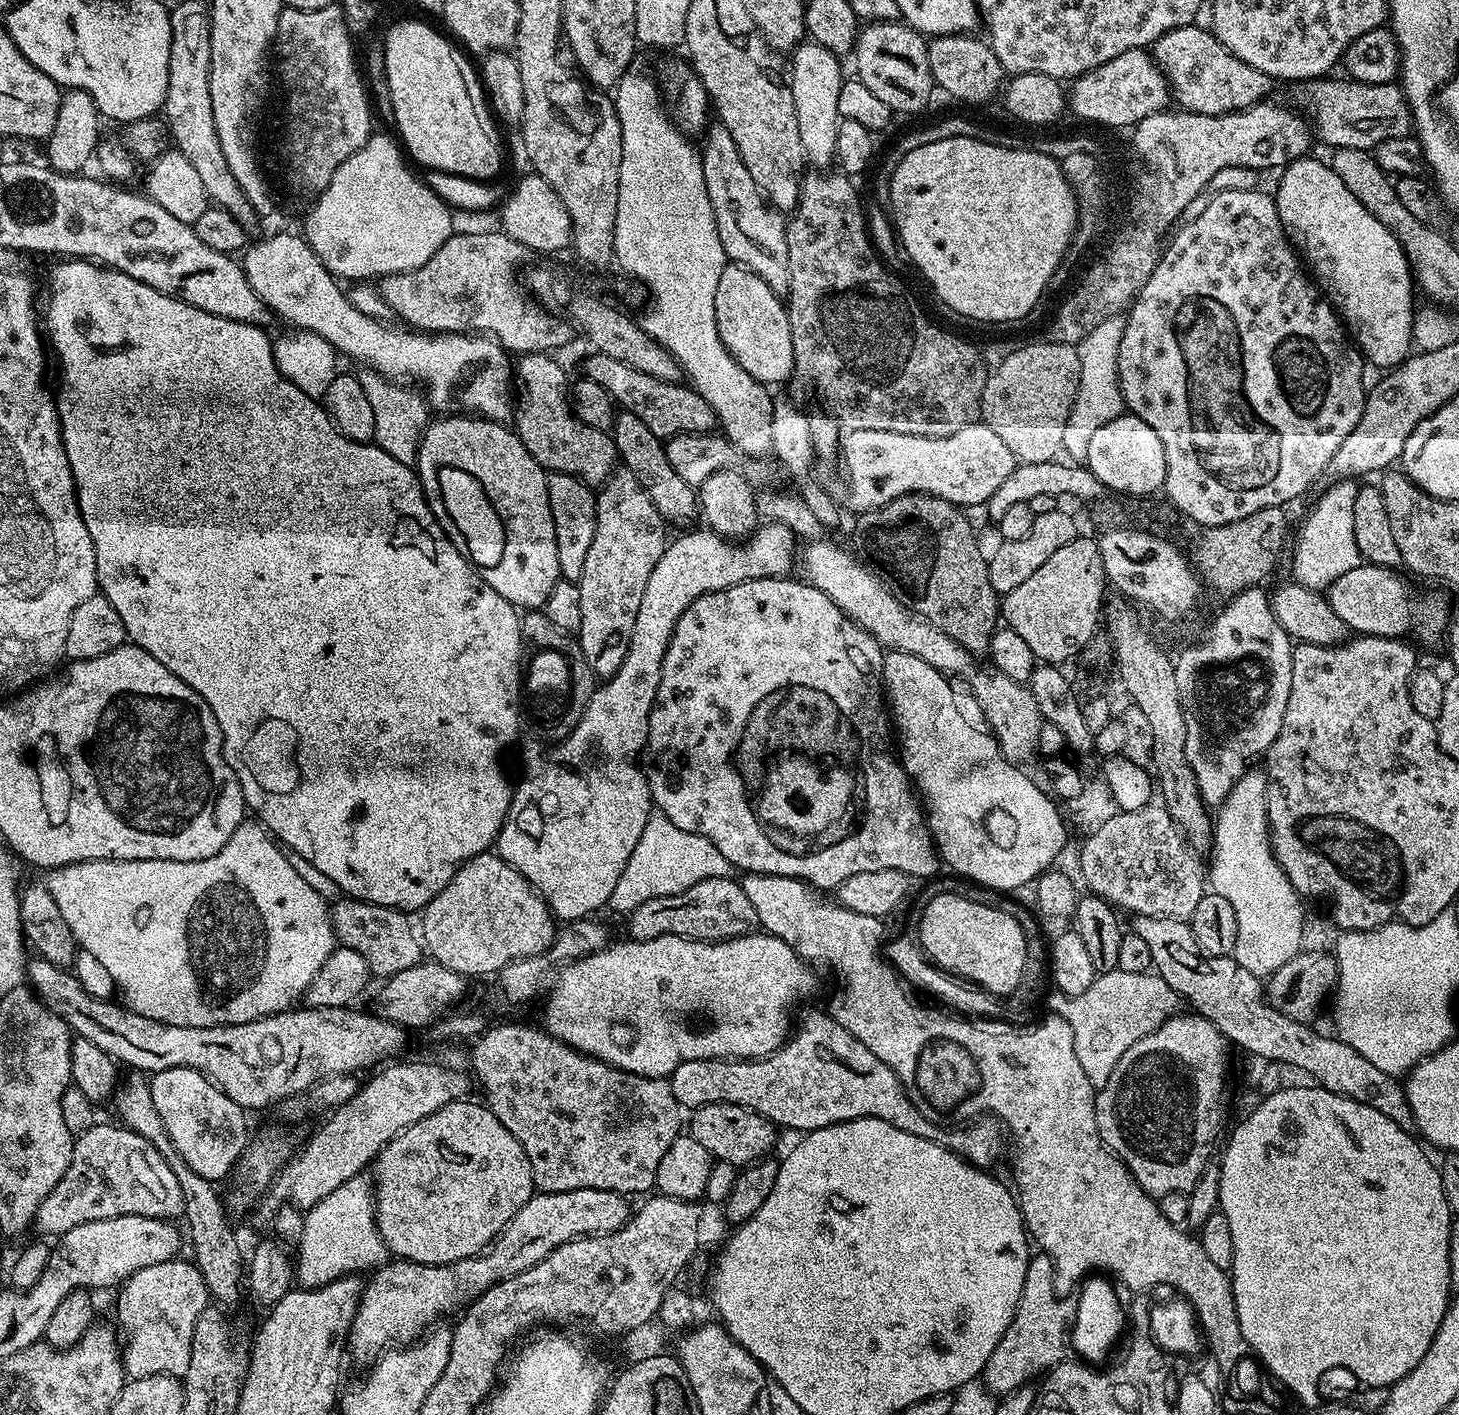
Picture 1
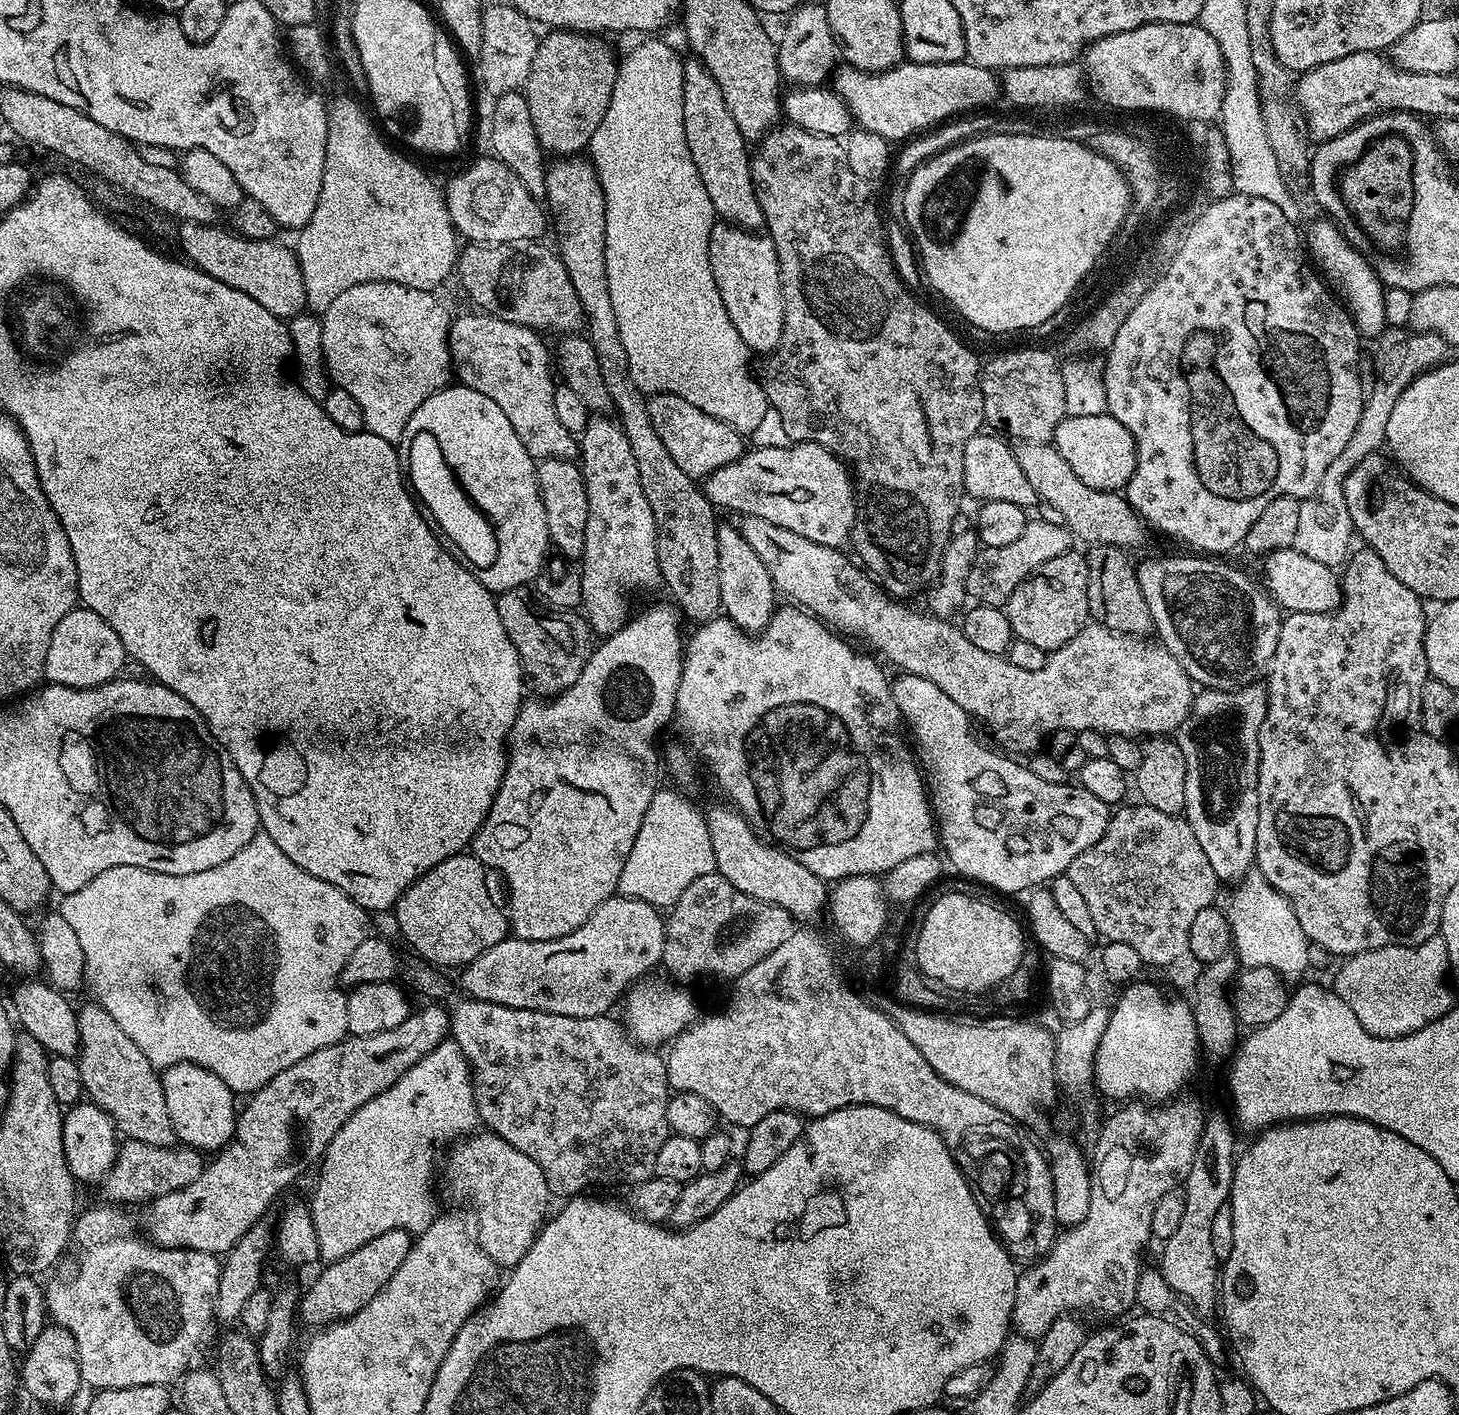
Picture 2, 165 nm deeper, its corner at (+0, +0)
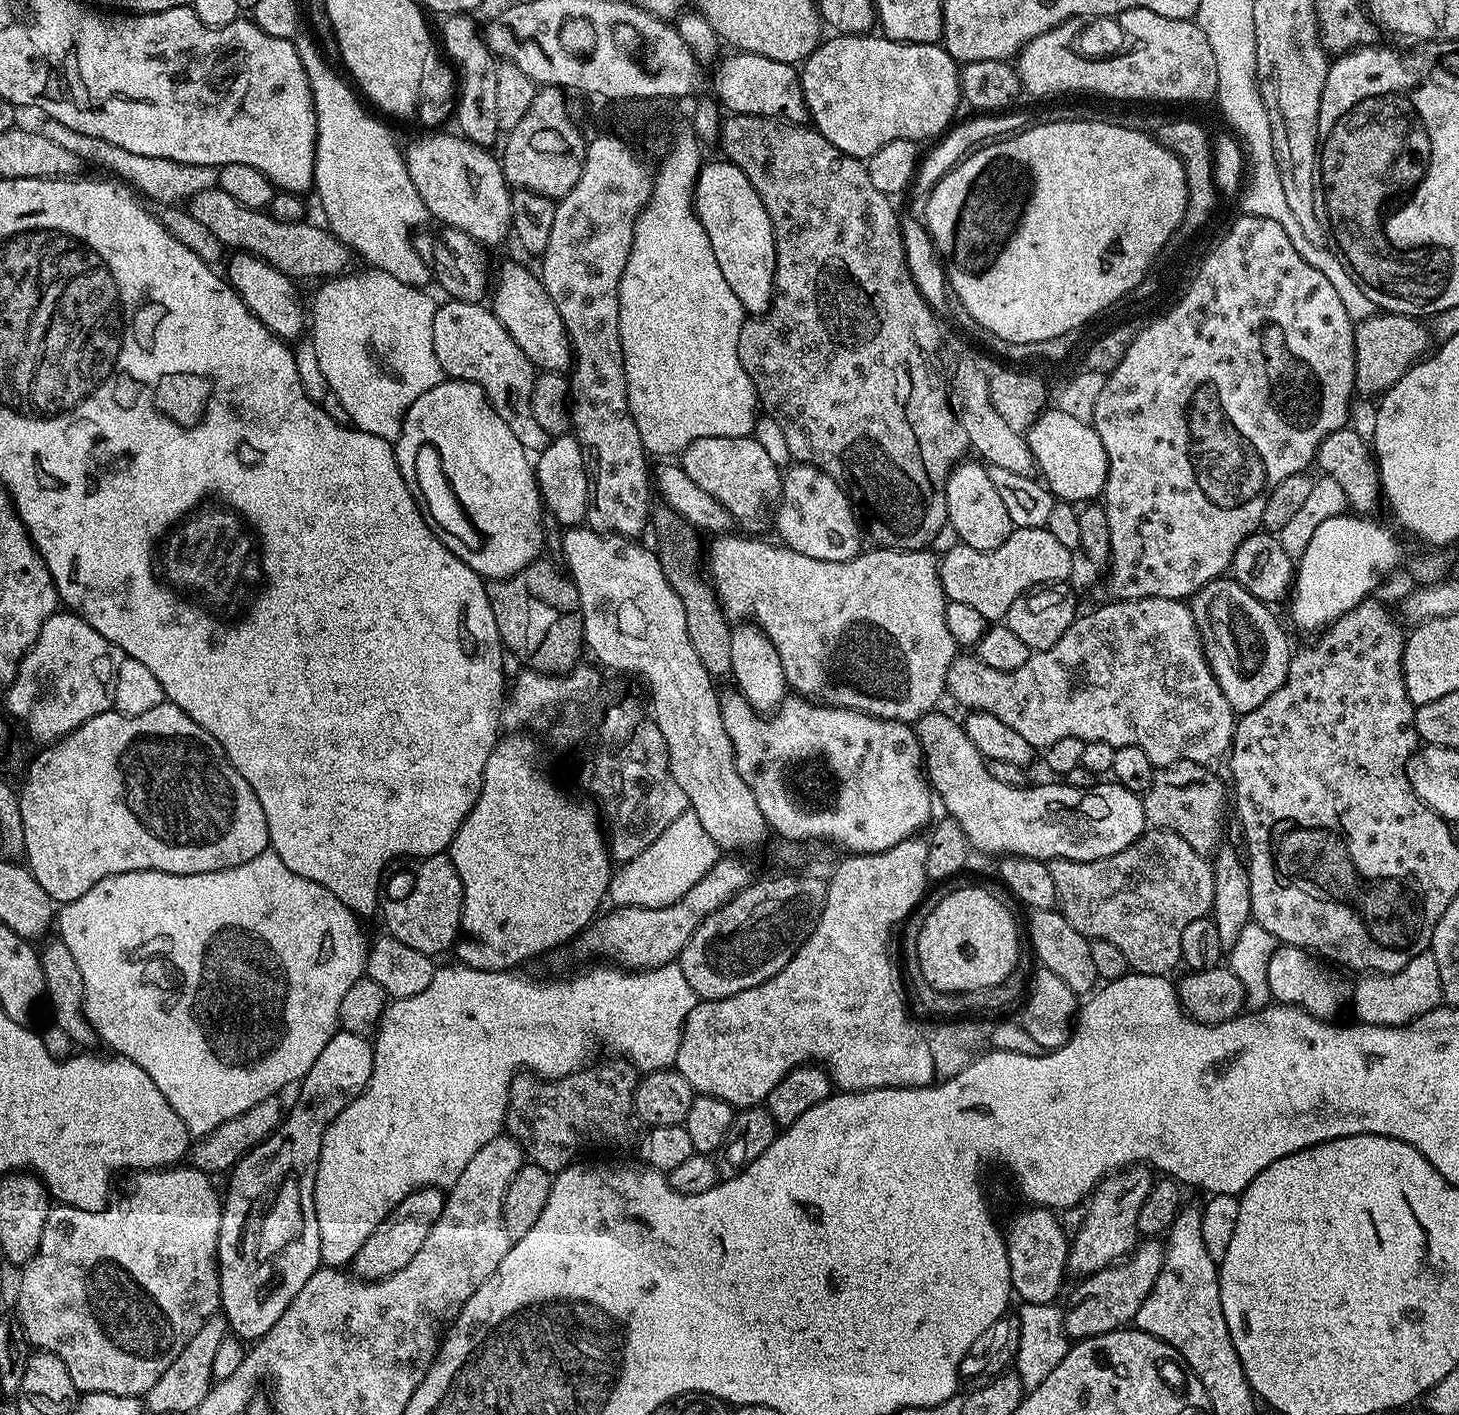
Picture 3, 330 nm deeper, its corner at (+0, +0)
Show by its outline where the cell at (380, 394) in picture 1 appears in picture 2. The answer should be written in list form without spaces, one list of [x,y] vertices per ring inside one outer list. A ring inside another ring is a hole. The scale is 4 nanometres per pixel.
[[[362,282],[358,286],[350,286],[350,290],[345,290],[343,294],[331,297],[327,301],[328,309],[324,312],[324,320],[319,321],[324,366],[328,370],[329,381],[335,387],[346,390],[358,402],[359,409],[362,410],[363,431],[378,434],[378,438],[386,438],[386,442],[390,442],[394,446],[399,445],[402,430],[406,430],[406,422],[410,422],[414,410],[418,410],[418,406],[422,406],[422,402],[426,402],[426,398],[430,398],[430,394],[447,388],[454,380],[452,355],[448,349],[450,315],[448,316],[443,302],[438,297],[436,292],[414,290],[414,286],[402,286],[398,282]]]

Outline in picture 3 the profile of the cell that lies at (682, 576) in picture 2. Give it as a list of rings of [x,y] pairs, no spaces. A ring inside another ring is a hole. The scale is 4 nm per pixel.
[[[667,506],[655,509],[654,528],[655,524],[660,531],[660,565],[670,586],[678,594],[678,598],[682,598],[682,606],[686,610],[686,634],[690,634],[690,642],[709,674],[713,678],[727,677],[732,671],[730,638],[733,625],[726,619],[724,609],[720,607],[720,599],[716,597],[716,591],[712,589],[711,583],[702,571],[702,548],[700,552],[699,540],[701,537],[697,529],[691,528],[688,523],[681,520],[677,512],[673,512]]]

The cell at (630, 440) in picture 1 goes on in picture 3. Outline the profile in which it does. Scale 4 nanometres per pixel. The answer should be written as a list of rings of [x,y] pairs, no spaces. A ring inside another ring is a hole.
[[[512,260],[506,261],[500,273],[497,276],[495,273],[490,307],[498,322],[506,326],[510,338],[518,342],[518,350],[530,358],[533,366],[545,372],[567,373],[571,369],[574,353],[562,314],[558,314],[558,306],[554,306],[550,294],[546,294],[546,286],[533,269],[531,272]]]

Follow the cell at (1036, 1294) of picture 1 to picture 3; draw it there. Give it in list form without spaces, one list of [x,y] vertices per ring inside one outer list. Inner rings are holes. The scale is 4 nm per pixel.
[[[1129,1166],[1113,1171],[1096,1186],[1087,1201],[1088,1213],[1068,1245],[1069,1273],[1077,1272],[1083,1278],[1093,1272],[1109,1268],[1116,1261],[1124,1259],[1138,1243],[1138,1210],[1146,1202],[1154,1183],[1153,1169],[1147,1166]]]

